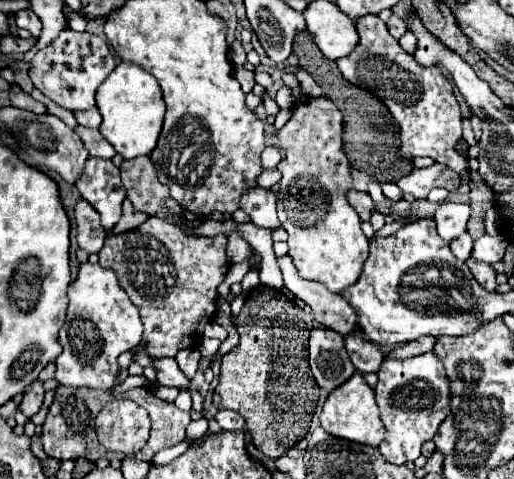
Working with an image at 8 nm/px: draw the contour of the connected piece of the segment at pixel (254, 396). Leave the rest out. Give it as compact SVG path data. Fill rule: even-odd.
M264 284L256 286L246 296L246 302L240 314L232 318L238 330L240 342L226 356L222 356L220 384L214 390L214 406L238 412L246 420L254 446L262 450L264 456L270 456L270 458L284 456L290 448L294 448L306 436L312 416L316 412L316 404L320 400L320 386L314 382L314 376L310 374L310 366L308 366L306 342L308 342L310 330L298 320L298 316L304 316L304 310L296 306L282 290L270 288Z

